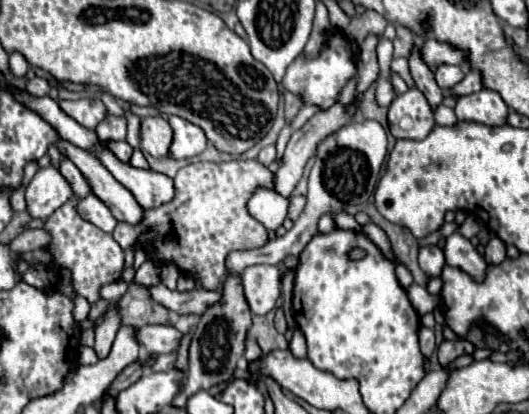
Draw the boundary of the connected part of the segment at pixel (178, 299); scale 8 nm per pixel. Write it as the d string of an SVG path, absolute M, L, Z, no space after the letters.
M163 282L147 286L147 290L155 302L177 314L203 314L211 304L221 298L219 292L209 292L203 288L195 288L191 292L173 292Z

